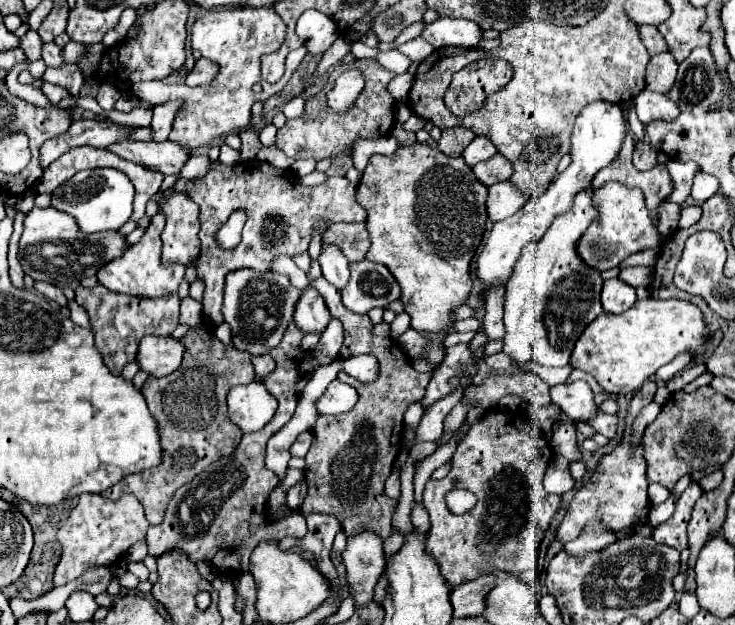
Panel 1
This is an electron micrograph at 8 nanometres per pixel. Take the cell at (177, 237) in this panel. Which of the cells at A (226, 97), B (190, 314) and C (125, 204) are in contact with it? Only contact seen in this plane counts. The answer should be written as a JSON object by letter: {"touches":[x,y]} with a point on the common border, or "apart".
{"A":"apart","B":"apart","C":"apart"}

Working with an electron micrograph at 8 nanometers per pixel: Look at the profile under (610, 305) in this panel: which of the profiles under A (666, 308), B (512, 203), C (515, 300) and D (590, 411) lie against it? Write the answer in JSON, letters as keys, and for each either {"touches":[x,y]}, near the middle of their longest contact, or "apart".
{"A":{"touches":[622,311]},"B":"apart","C":{"touches":[600,296]},"D":"apart"}

